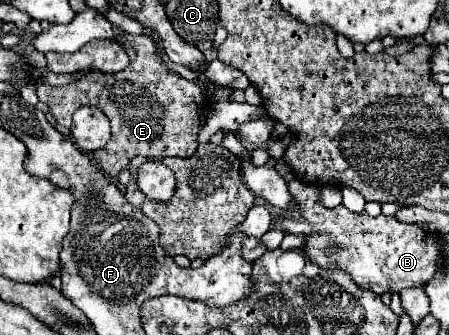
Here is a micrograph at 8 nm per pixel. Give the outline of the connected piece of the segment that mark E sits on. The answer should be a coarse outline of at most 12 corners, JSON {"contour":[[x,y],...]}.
{"contour":[[151,38],[113,74],[37,86],[61,126],[101,108],[111,138],[93,156],[117,178],[133,156],[193,156],[200,88],[159,62]]}

